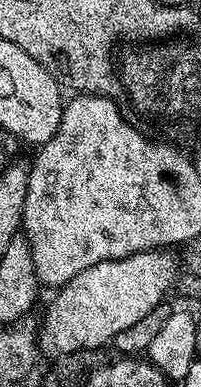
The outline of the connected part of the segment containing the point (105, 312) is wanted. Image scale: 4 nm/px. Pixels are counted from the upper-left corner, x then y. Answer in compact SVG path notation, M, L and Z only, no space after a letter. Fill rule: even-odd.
M155 247L143 253L133 253L120 259L112 259L104 263L96 263L88 267L76 281L70 281L61 286L54 297L54 302L46 309L46 314L40 321L40 332L45 336L46 349L65 350L76 349L80 345L97 345L110 337L112 333L118 334L118 329L125 328L131 322L137 323L144 319L148 311L167 300L166 292L173 290L176 285L176 257L173 252L162 247Z

